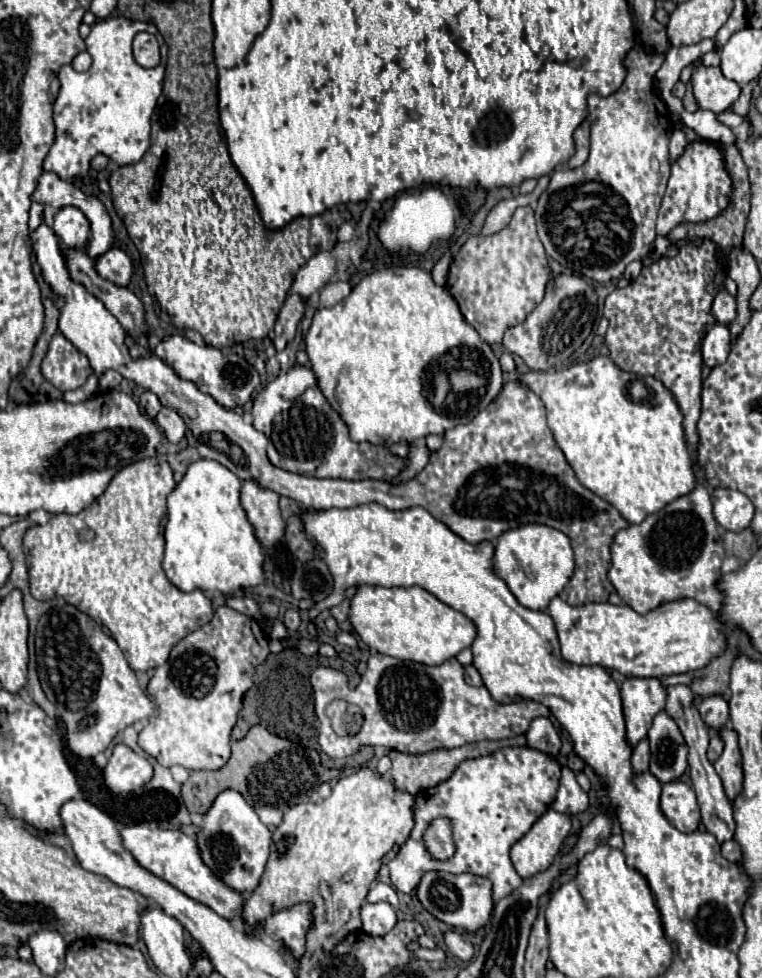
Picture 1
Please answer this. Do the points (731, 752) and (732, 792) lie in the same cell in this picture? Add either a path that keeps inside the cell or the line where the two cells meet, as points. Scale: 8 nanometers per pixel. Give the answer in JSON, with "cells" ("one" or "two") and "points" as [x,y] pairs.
{"cells":"one","points":[[725,772]]}

